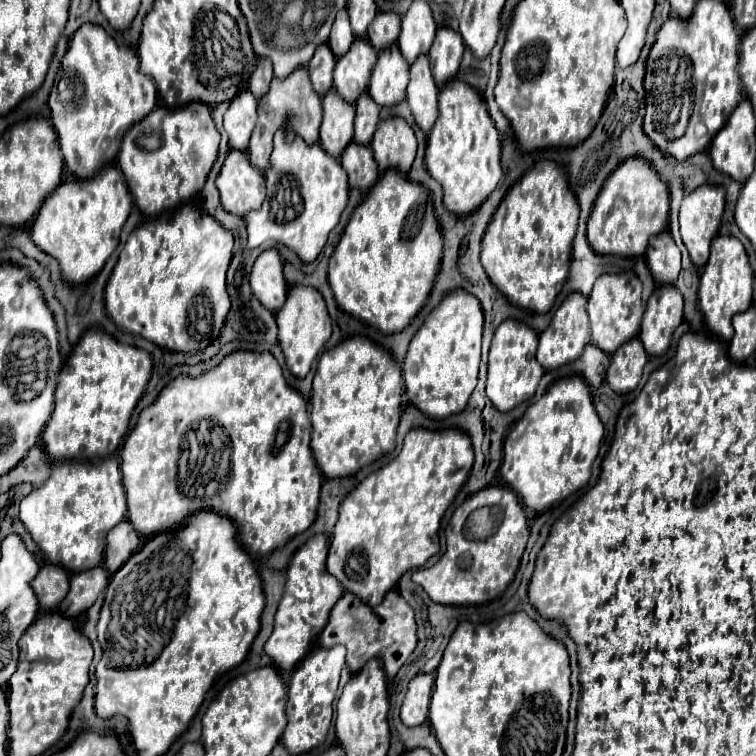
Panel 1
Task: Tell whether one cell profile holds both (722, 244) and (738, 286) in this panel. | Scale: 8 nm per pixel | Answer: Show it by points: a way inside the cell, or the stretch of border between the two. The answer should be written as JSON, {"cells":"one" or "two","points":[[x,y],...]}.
{"cells":"one","points":[[733,272],[740,285]]}

